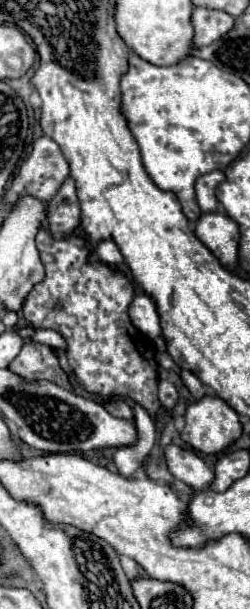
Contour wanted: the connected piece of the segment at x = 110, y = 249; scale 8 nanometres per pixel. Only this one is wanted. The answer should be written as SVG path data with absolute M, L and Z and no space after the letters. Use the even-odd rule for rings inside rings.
M102 241L102 243L96 247L96 253L98 253L100 261L106 263L106 265L110 265L110 267L120 267L120 265L124 263L122 253L118 251L116 243L112 243L112 241Z

